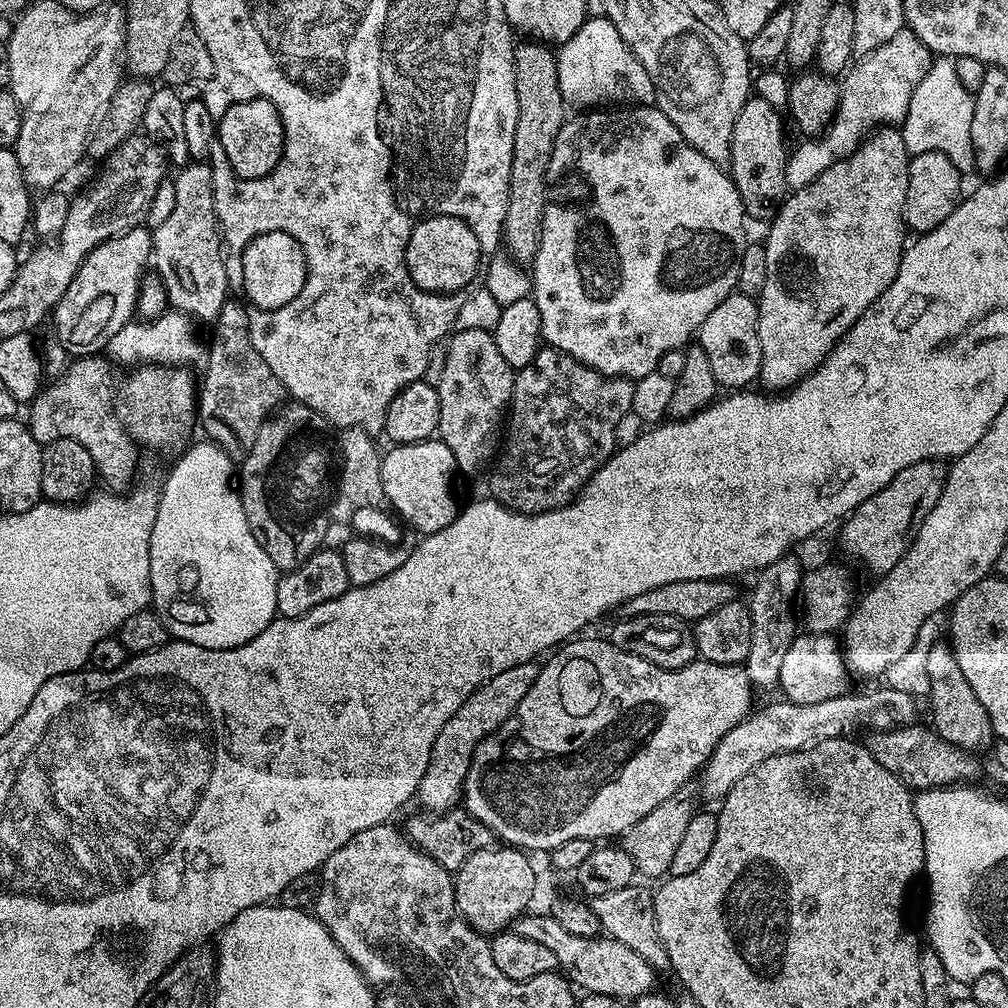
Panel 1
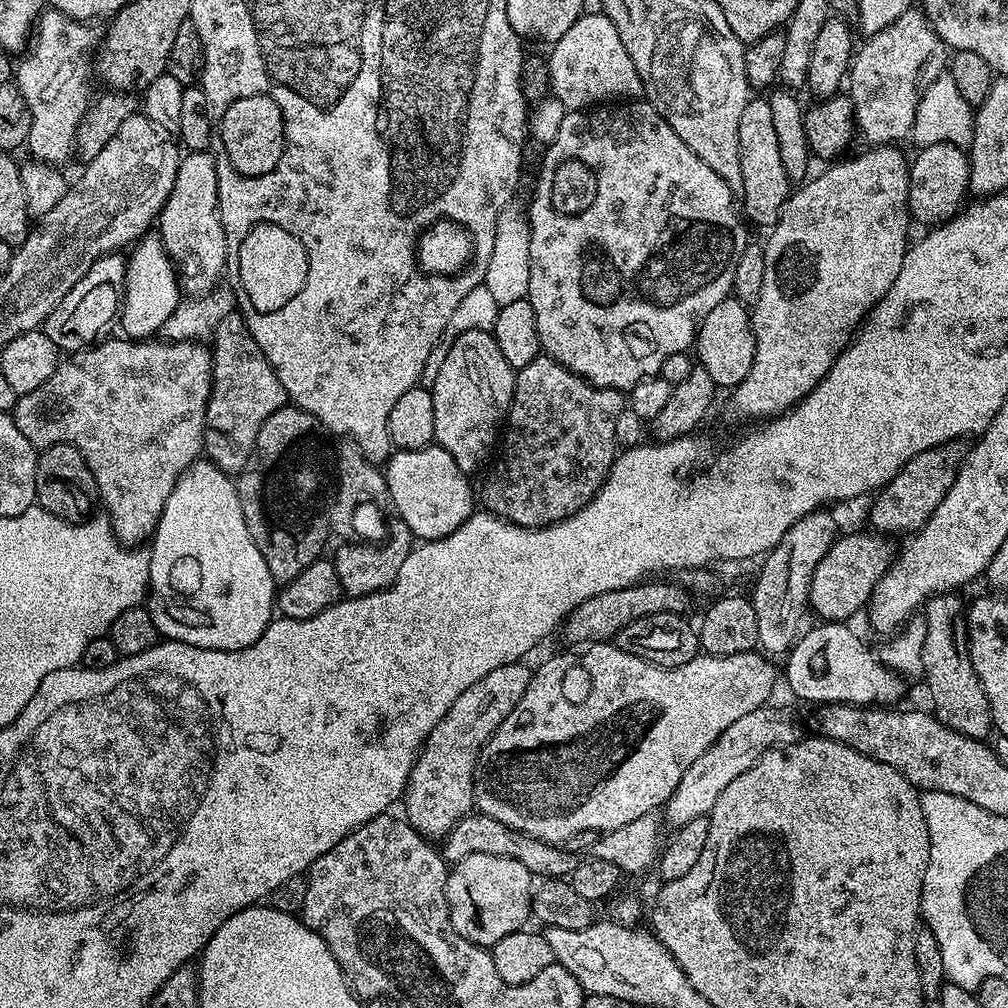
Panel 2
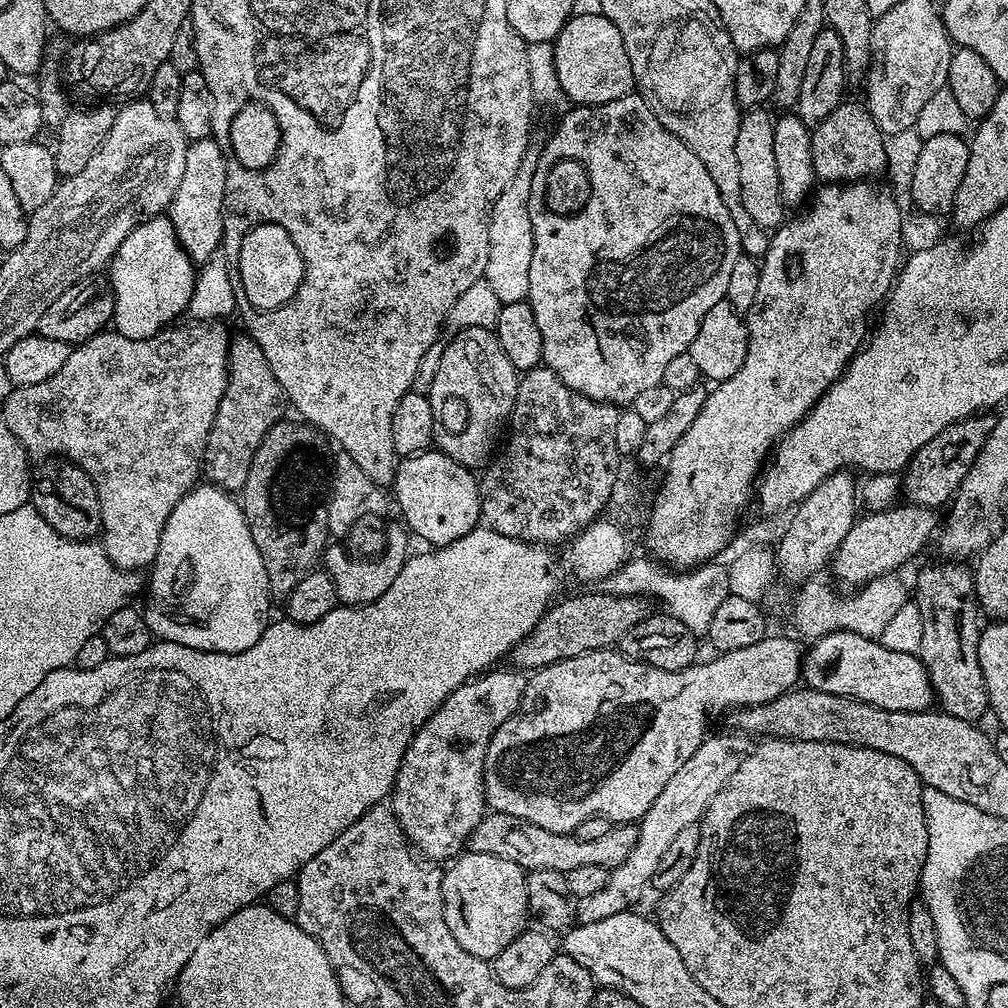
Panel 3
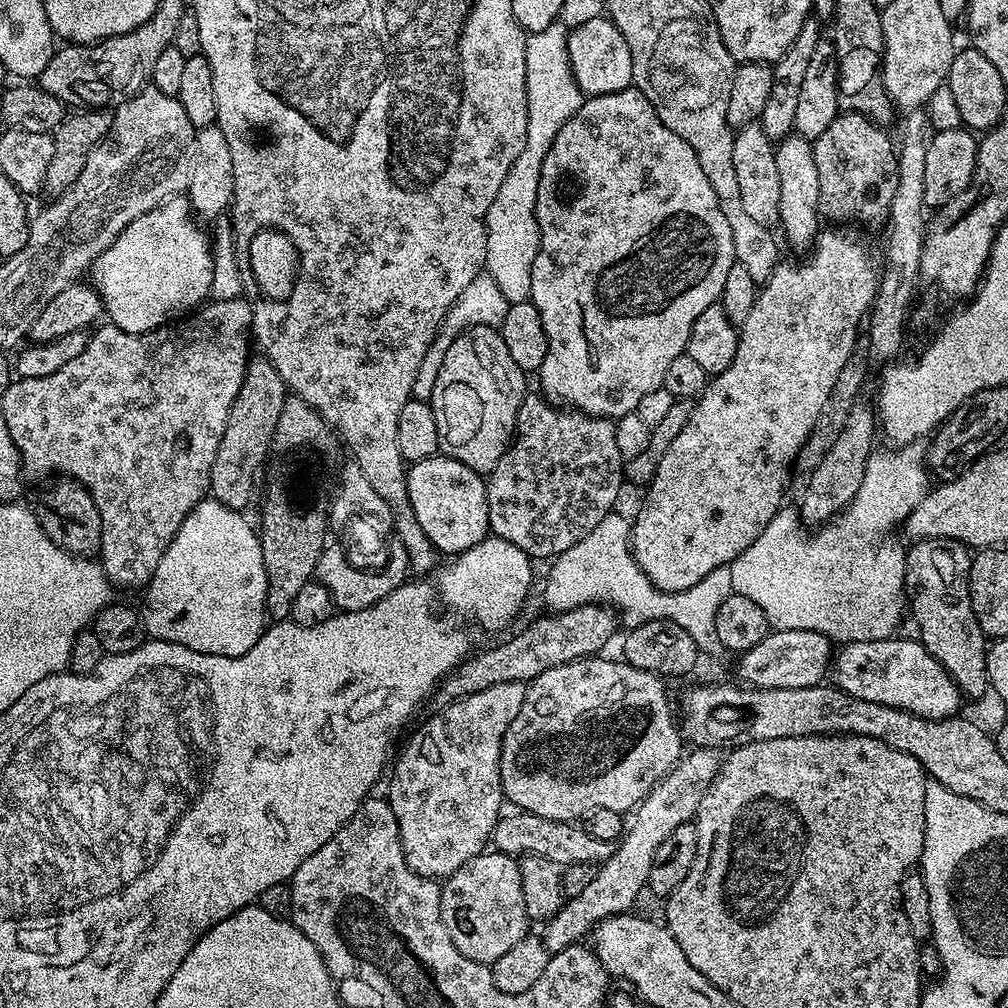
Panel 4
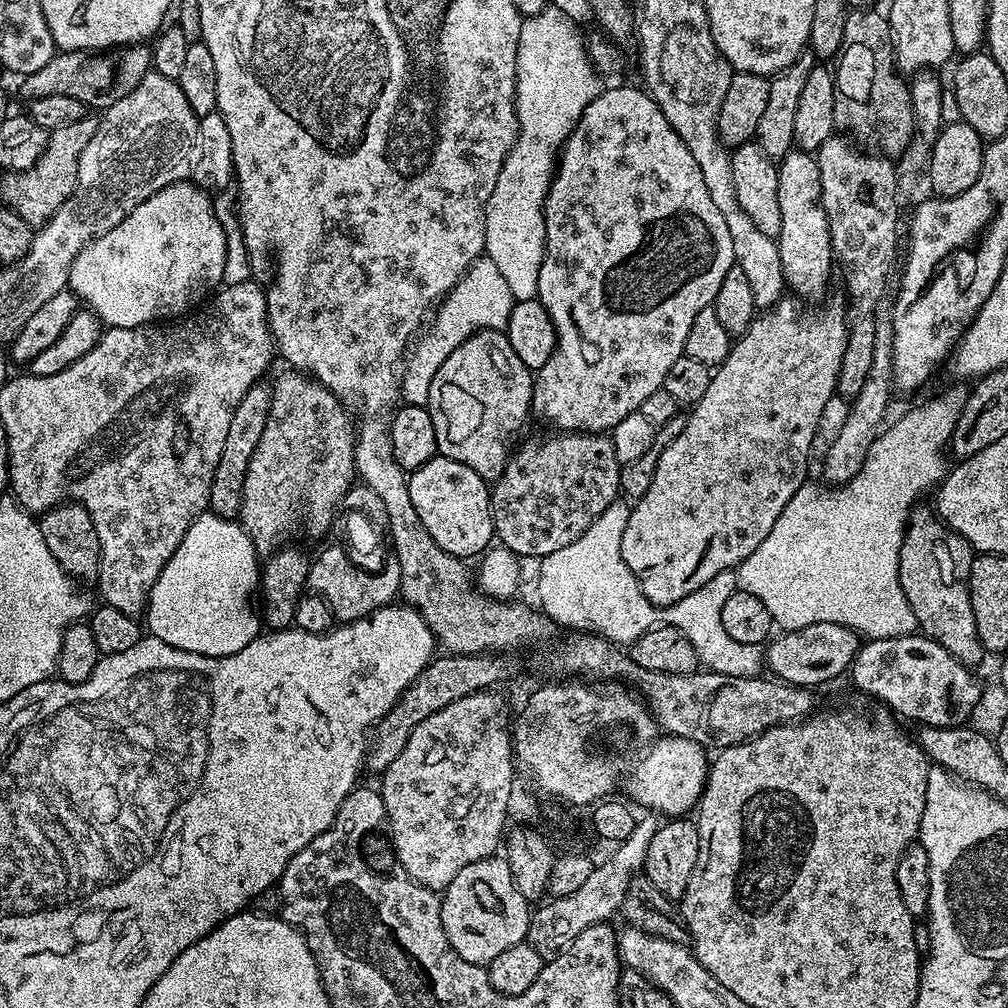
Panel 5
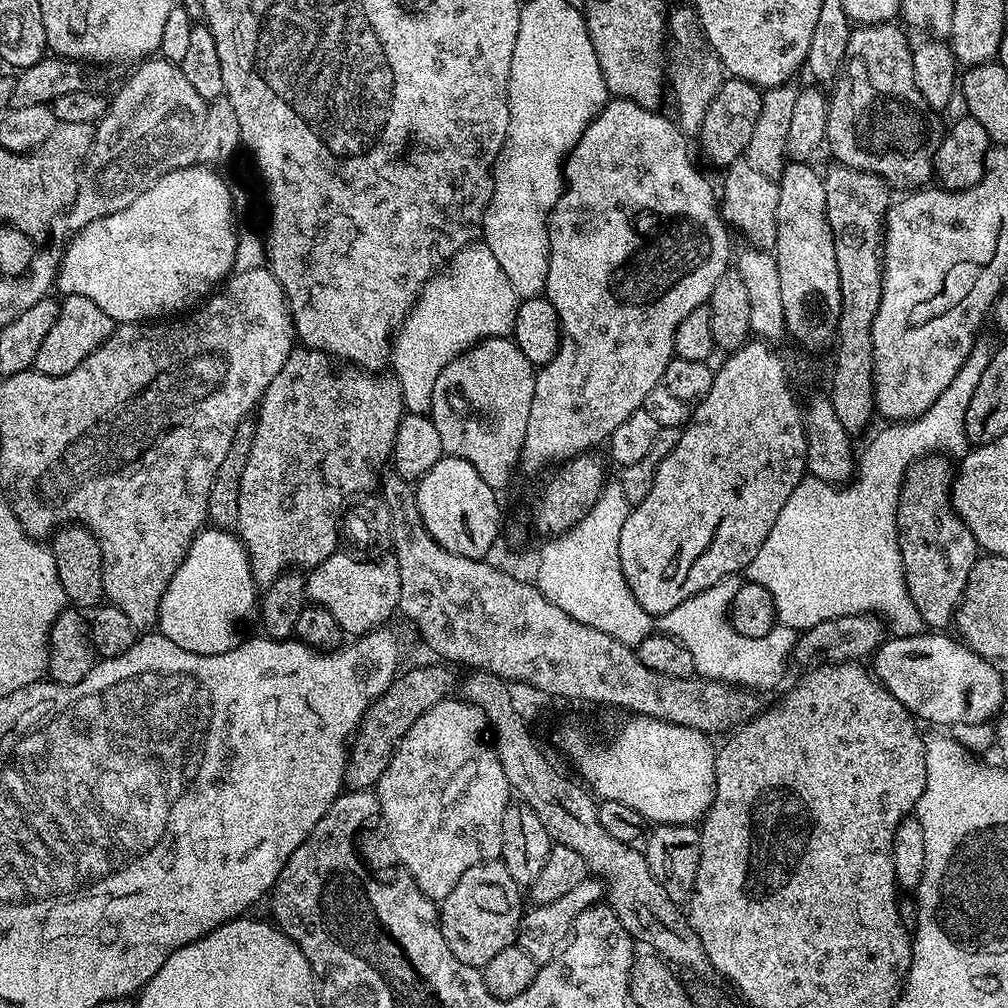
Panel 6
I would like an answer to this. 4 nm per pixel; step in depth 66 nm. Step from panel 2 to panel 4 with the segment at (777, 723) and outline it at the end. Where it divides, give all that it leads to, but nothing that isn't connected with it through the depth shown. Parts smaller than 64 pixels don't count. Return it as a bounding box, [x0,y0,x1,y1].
[542,747,722,953]

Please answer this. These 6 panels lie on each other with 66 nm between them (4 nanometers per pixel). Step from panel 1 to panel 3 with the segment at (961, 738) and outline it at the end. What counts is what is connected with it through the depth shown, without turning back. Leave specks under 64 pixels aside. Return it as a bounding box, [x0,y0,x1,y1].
[914,562,989,721]

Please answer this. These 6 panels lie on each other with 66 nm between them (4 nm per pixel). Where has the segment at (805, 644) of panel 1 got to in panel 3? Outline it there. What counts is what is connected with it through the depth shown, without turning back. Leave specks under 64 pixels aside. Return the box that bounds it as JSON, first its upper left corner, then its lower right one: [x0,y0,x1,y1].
[802,632,934,712]

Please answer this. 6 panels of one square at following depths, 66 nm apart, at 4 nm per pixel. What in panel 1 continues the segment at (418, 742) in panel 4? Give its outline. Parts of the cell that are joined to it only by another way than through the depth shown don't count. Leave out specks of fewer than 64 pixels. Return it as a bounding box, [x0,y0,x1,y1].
[416,662,541,814]

